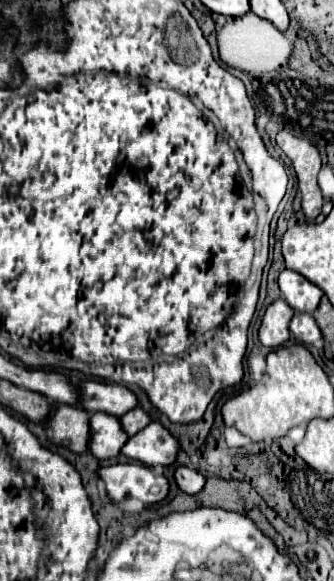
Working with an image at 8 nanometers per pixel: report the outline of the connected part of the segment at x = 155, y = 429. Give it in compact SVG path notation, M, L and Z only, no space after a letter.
M151 422L151 426L131 436L121 452L145 466L165 468L177 460L179 450L179 440L175 440L171 432L163 428L159 422Z

